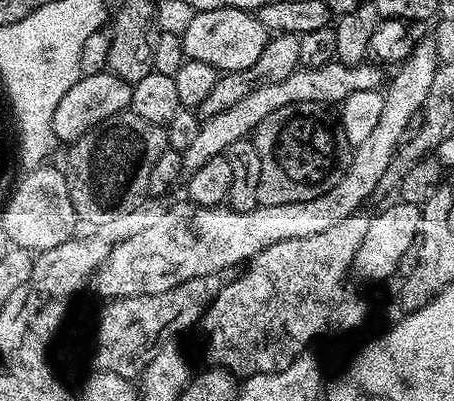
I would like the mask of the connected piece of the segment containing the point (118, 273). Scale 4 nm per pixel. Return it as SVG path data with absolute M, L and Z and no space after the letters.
M429 38L420 40L386 85L376 129L354 147L345 172L340 173L325 194L307 202L259 205L245 212L233 211L227 206L201 207L188 200L172 204L161 216L154 217L149 228L116 243L108 251L106 262L93 277L93 288L107 300L159 294L191 278L228 271L239 263L242 265L261 249L278 241L324 233L342 219L356 215L358 207L375 188L380 187L396 149L406 137L410 119L422 111L438 65L434 41Z

